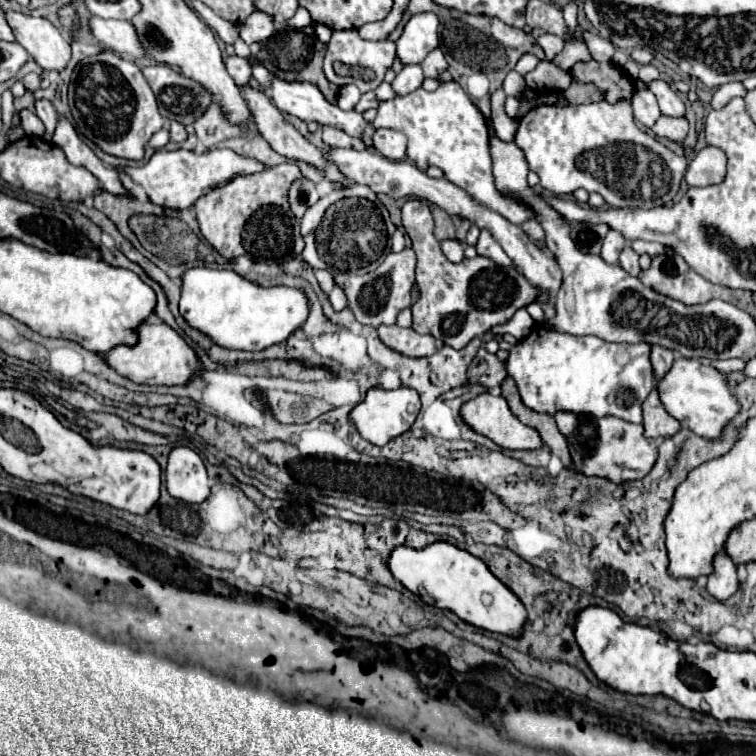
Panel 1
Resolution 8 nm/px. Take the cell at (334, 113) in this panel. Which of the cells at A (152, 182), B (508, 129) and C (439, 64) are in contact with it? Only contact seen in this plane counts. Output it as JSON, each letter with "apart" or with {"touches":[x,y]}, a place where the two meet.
{"A":"apart","B":"apart","C":"apart"}

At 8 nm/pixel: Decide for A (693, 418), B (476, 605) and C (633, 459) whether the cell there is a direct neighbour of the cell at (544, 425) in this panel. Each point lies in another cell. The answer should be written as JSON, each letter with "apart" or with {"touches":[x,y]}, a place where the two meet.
{"A":"apart","B":"apart","C":{"touches":[565,439]}}

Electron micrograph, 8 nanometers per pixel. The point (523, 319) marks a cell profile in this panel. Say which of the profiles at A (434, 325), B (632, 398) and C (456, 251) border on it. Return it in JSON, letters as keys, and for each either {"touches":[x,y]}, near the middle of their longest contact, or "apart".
{"A":{"touches":[507,320]},"B":{"touches":[527,334]},"C":"apart"}

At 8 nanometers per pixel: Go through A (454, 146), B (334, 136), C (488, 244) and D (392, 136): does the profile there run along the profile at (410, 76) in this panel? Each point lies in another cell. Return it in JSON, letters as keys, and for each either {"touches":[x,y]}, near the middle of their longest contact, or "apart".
{"A":{"touches":[409,92]},"B":"apart","C":"apart","D":"apart"}

